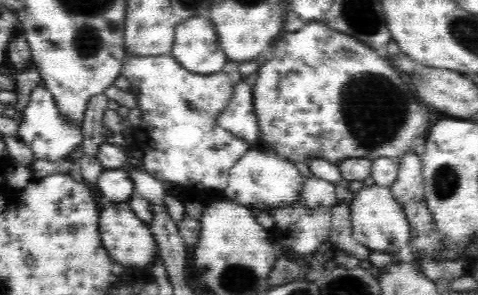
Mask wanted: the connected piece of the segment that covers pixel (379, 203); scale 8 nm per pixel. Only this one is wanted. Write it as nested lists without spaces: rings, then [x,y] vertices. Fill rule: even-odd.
[[[363,186],[354,194],[350,206],[350,221],[354,239],[369,250],[396,254],[411,239],[411,229],[404,210],[396,202],[389,186]]]

